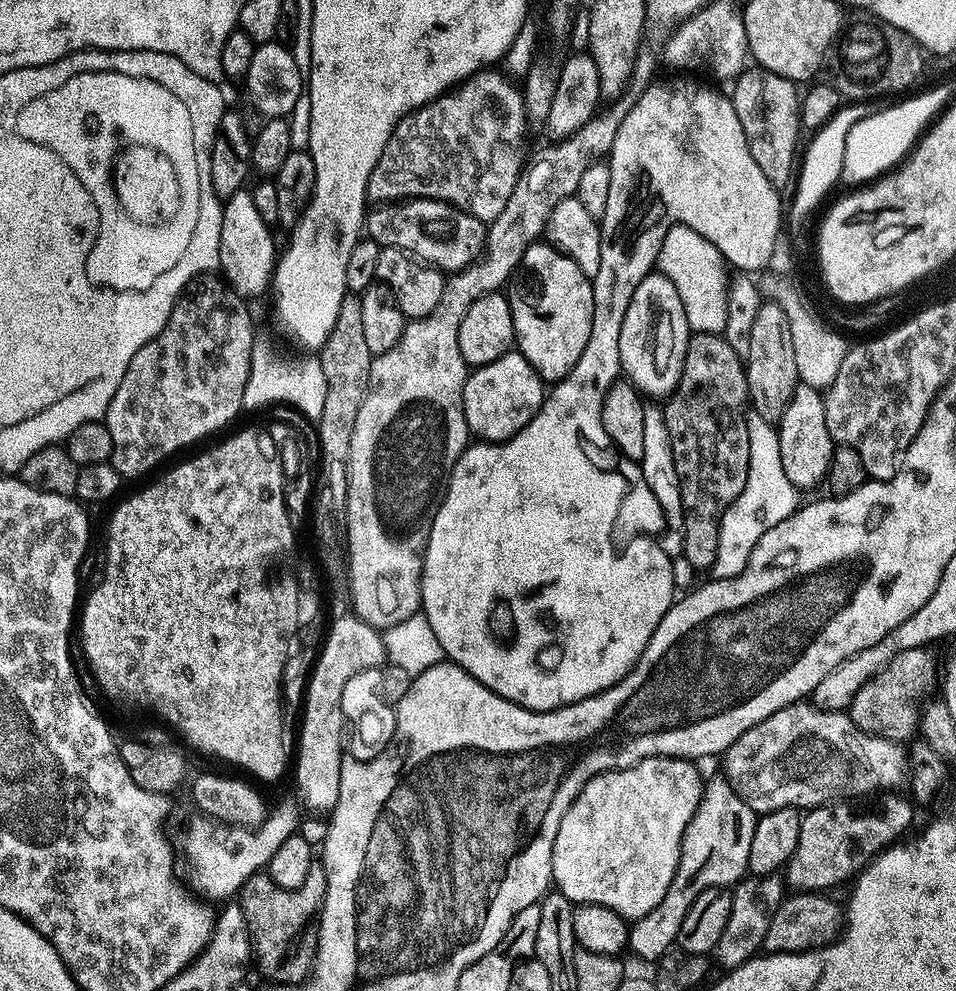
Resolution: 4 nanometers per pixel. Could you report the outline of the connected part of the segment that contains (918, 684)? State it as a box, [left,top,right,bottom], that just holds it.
[850,650,938,742]

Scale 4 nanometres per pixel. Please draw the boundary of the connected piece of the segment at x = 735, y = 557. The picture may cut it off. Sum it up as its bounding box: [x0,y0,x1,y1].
[710,438,801,580]

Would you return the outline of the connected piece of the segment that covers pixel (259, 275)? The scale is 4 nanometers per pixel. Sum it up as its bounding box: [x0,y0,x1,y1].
[220,189,278,300]

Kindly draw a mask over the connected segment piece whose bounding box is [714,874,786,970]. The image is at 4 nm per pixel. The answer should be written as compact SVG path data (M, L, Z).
M748 874L731 889L731 894L730 922L726 922L726 930L722 930L722 938L718 938L718 946L714 953L714 960L716 959L724 970L742 966L763 949L770 918L774 918L781 900L785 899L786 884L776 874L771 876Z

